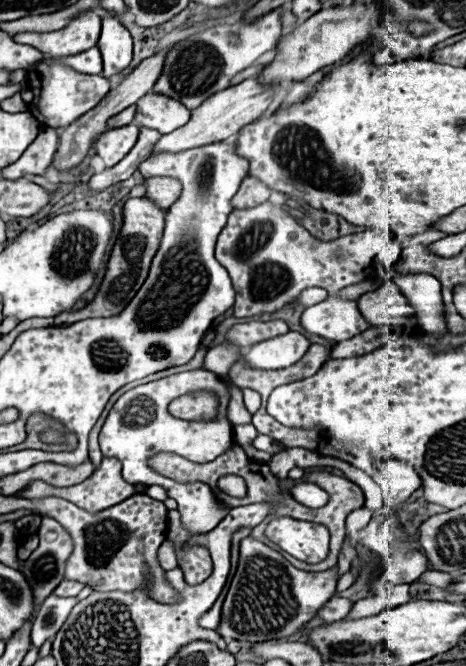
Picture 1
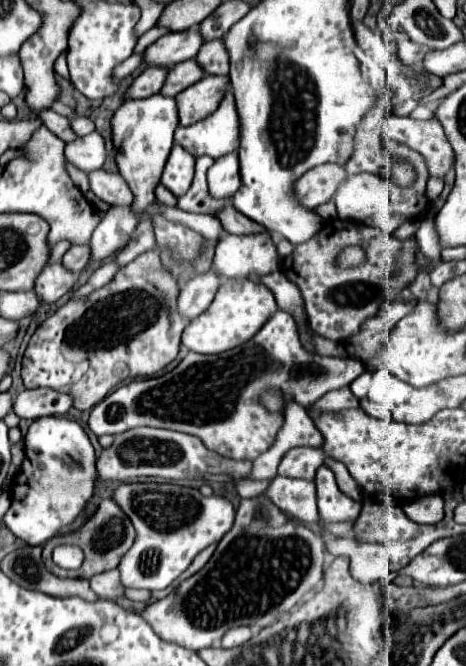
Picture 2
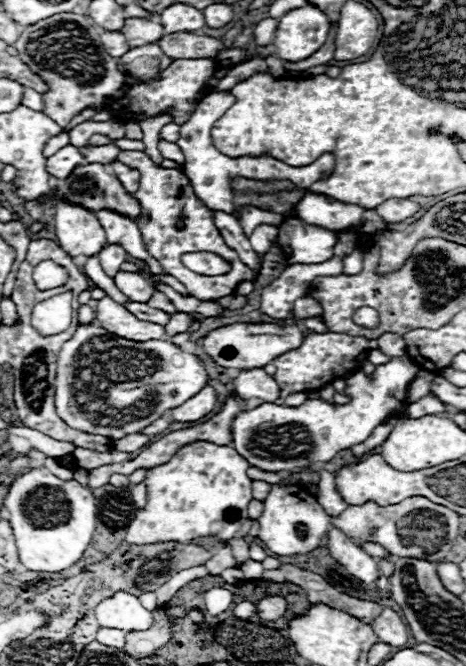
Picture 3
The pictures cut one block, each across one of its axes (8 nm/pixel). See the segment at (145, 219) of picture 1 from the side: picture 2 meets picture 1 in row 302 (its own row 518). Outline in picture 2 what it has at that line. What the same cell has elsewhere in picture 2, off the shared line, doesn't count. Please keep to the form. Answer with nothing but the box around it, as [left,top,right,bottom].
[42,498,136,580]

